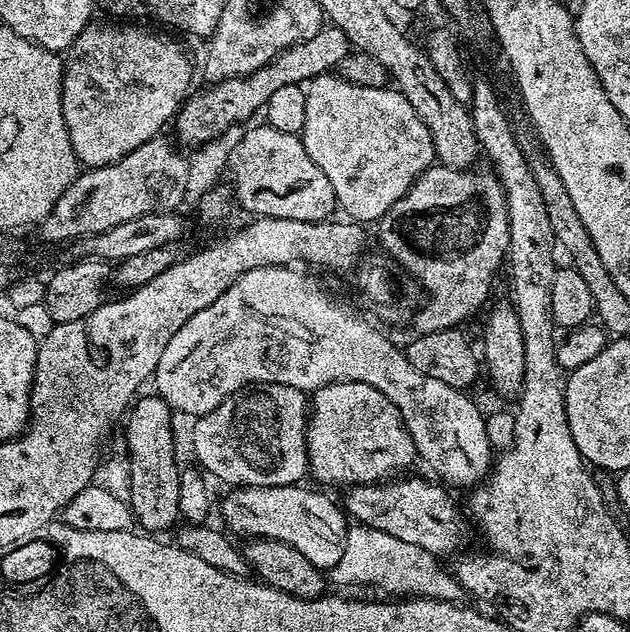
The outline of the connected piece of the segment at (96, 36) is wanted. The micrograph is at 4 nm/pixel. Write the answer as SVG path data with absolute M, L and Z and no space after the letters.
M106 20L107 22L92 21L90 26L83 30L81 36L75 41L75 45L69 51L69 57L66 59L63 68L63 115L65 116L65 128L69 132L69 140L73 144L73 152L76 159L84 167L96 168L99 166L109 166L129 156L141 144L145 144L150 138L156 137L163 125L170 123L178 114L180 106L187 101L192 93L191 87L191 58L183 51L183 46L179 42L174 42L171 38L166 38L163 34L150 34L147 30L142 30L139 24L120 24L115 20Z

